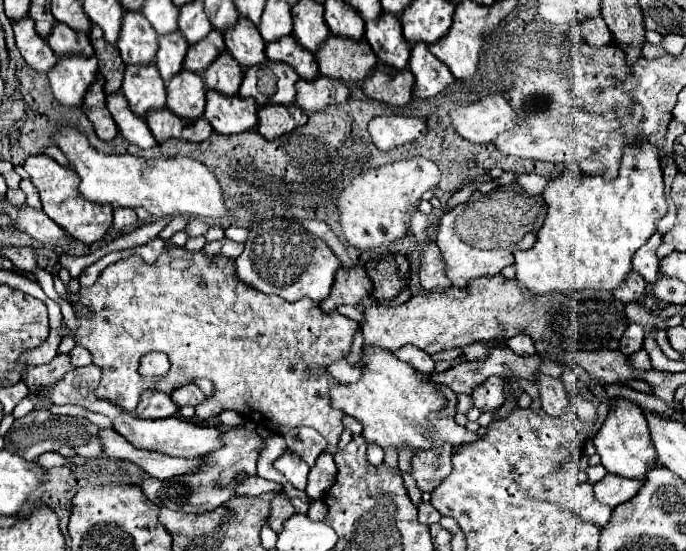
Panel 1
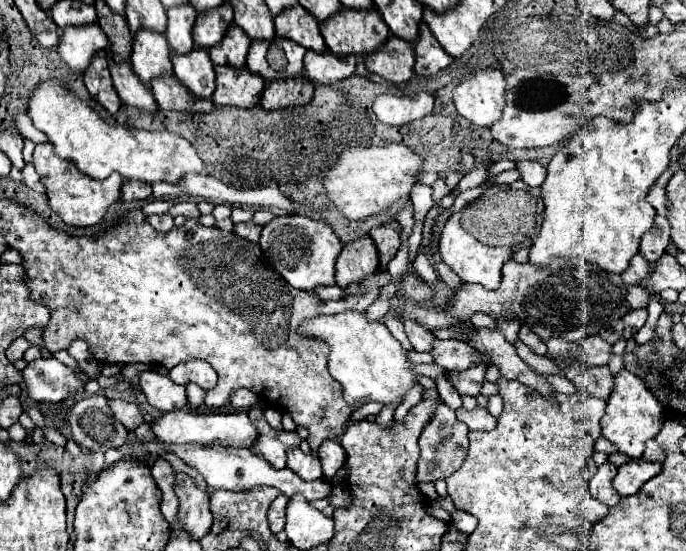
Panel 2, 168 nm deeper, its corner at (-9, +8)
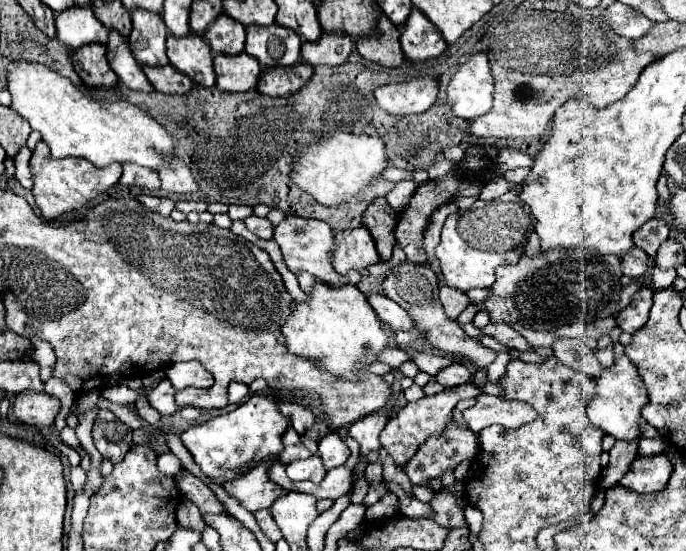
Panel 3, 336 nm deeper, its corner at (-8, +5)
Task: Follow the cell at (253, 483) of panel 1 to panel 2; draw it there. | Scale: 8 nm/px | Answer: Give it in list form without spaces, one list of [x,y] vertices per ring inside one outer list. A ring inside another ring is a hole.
[[[143,442],[143,446],[147,448],[147,452],[151,454],[159,454],[161,446],[167,446],[171,452],[175,452],[185,464],[197,468],[197,472],[205,478],[205,482],[209,484],[209,488],[225,488],[225,490],[249,490],[255,486],[275,486],[279,488],[285,496],[293,496],[295,492],[301,492],[309,502],[311,500],[319,500],[319,498],[329,498],[331,496],[331,482],[327,478],[319,478],[313,482],[305,482],[299,476],[295,476],[293,470],[289,468],[273,468],[267,460],[263,460],[261,456],[253,456],[253,452],[249,452],[247,448],[201,448],[197,444],[189,444],[189,446],[177,446],[177,444],[155,444],[155,442]]]

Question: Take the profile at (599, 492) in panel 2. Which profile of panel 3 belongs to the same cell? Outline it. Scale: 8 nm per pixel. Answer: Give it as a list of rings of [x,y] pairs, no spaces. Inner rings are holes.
[[[616,441],[616,445],[610,449],[610,463],[608,467],[602,469],[602,489],[610,489],[614,487],[624,473],[628,473],[632,461],[636,459],[636,451],[638,451],[638,443],[624,443],[624,441]]]

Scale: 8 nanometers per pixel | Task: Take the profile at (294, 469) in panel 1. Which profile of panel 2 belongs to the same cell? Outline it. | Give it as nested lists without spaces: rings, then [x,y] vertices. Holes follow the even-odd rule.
[[[291,448],[287,452],[287,468],[291,468],[303,480],[317,480],[323,476],[323,472],[319,472],[319,458],[313,454],[303,454],[299,448]]]

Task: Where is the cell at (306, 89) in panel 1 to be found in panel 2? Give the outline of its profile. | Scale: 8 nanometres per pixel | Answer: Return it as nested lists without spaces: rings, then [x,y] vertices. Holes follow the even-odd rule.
[[[307,50],[307,54],[305,54],[305,76],[309,80],[321,82],[321,84],[331,84],[331,82],[349,78],[355,72],[353,56],[355,54],[337,56],[329,50],[325,50],[325,52]]]

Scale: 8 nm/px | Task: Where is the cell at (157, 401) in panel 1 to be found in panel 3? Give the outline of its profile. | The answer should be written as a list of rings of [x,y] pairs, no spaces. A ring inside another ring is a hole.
[[[162,379],[154,389],[152,393],[148,395],[148,403],[162,415],[162,417],[168,417],[172,413],[178,411],[178,405],[176,405],[176,389],[172,387],[172,383],[168,383],[168,379]]]

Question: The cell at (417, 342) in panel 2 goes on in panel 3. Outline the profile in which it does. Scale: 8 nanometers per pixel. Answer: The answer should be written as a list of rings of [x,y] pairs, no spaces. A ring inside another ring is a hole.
[[[372,293],[372,295],[368,295],[368,303],[374,307],[380,321],[384,325],[388,325],[392,331],[410,331],[410,329],[414,329],[414,323],[410,319],[410,315],[400,305],[396,305],[396,301],[392,301],[392,299],[388,299],[380,293]]]

